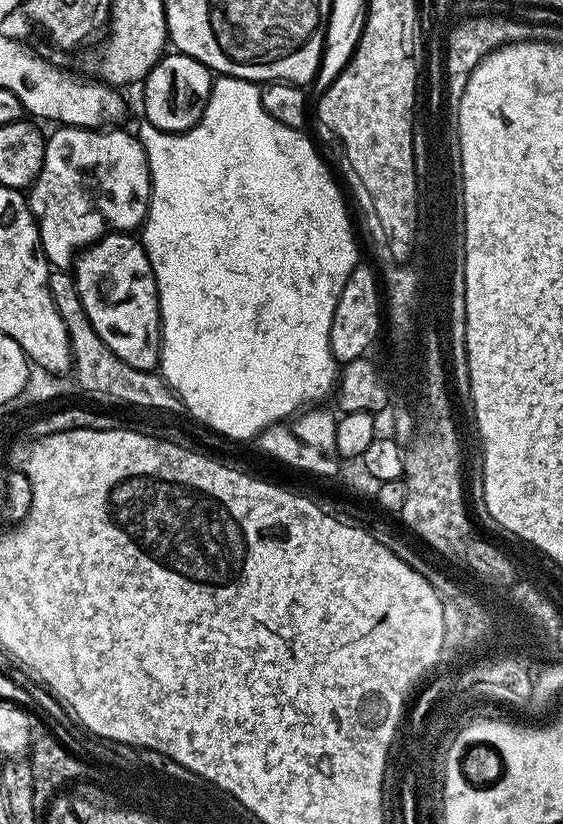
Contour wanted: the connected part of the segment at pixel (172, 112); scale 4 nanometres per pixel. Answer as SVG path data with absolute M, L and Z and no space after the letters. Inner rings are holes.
M181 52L161 56L158 63L148 72L142 81L144 88L144 117L163 132L185 132L195 126L208 105L214 76L205 64ZM172 55L172 56L171 56Z

